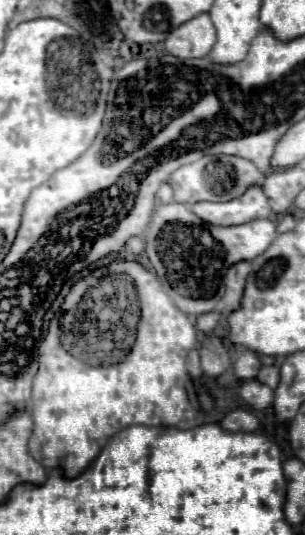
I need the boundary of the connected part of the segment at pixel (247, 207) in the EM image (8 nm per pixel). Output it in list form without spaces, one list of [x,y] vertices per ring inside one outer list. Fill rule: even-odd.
[[[250,187],[242,197],[228,203],[196,203],[190,211],[210,225],[242,225],[258,217],[270,217],[272,209],[262,187]]]

